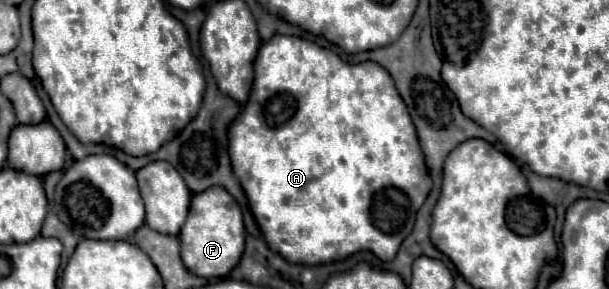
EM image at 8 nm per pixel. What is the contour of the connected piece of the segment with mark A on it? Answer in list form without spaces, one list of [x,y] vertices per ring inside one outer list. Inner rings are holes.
[[[274,35],[270,41],[264,41],[260,45],[260,55],[254,63],[254,83],[252,83],[252,95],[248,97],[248,103],[242,105],[242,111],[234,121],[228,125],[228,155],[234,169],[236,179],[240,179],[240,185],[248,197],[248,205],[254,213],[256,225],[262,231],[268,247],[282,255],[290,263],[300,265],[324,265],[334,261],[344,261],[358,251],[372,251],[382,263],[388,263],[394,259],[400,243],[410,235],[416,219],[416,211],[426,201],[432,179],[430,171],[424,163],[424,153],[418,143],[418,135],[414,129],[414,123],[408,115],[408,109],[404,101],[400,99],[394,81],[390,73],[374,63],[364,61],[350,65],[344,59],[340,59],[332,49],[324,49],[308,39],[294,37],[294,35]]]

